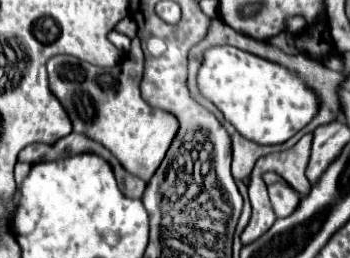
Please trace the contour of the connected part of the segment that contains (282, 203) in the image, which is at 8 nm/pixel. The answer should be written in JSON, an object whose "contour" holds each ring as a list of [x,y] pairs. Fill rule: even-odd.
{"contour":[[[273,183],[269,185],[269,197],[271,197],[271,205],[277,217],[287,217],[295,211],[295,207],[299,205],[299,197],[297,193],[281,183]]]}

